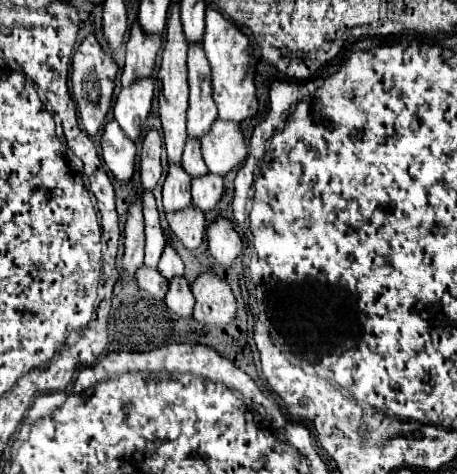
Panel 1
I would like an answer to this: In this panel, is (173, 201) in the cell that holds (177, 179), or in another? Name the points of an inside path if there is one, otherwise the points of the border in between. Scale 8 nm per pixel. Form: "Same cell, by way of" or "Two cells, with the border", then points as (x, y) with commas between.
Same cell, by way of (176, 191)

